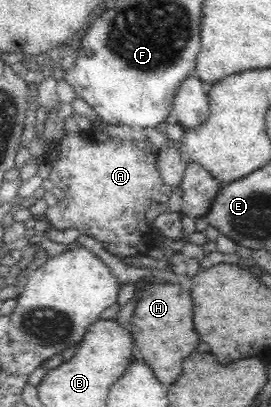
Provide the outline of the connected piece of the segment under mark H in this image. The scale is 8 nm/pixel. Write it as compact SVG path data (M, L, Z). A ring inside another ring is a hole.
M148 280L141 283L136 298L138 305L130 320L130 333L136 350L143 362L154 372L164 389L169 390L172 383L180 377L183 361L194 353L200 337L194 327L193 300L189 291L178 283L152 284Z

